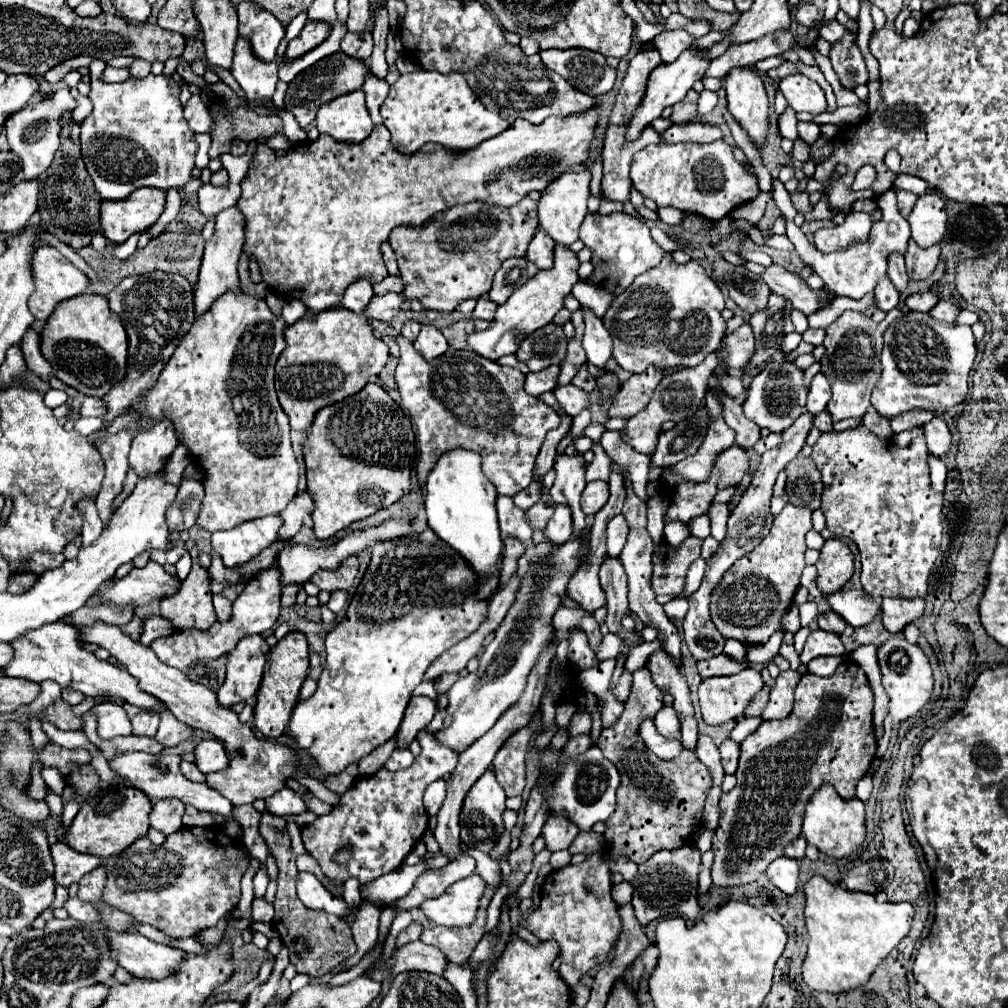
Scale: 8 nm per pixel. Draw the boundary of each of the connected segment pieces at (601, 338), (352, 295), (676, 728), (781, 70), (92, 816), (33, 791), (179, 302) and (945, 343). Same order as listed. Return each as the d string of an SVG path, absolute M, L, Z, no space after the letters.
M582 308L582 312L584 312L584 324L586 324L582 344L586 350L588 362L598 368L604 368L606 362L612 358L612 338L604 328L602 318L598 318L590 308Z
M360 278L360 280L356 280L354 284L350 284L344 290L342 306L348 308L348 310L352 310L352 312L356 312L356 314L362 314L362 308L366 308L366 304L370 302L372 296L374 296L374 292L372 292L370 280Z
M664 706L656 716L654 716L654 722L656 722L656 730L668 738L668 740L678 740L680 738L680 722L676 718L676 712L672 706Z
M790 61L784 62L778 68L772 68L767 72L767 75L772 79L782 79L786 76L798 73L796 65Z
M124 784L102 788L96 794L90 794L82 804L80 812L76 814L76 818L68 828L66 844L76 852L94 854L106 860L108 856L114 856L126 850L126 846L130 846L136 838L148 834L150 810L152 810L152 804L148 796L138 788L124 786Z
M36 764L32 786L28 788L28 796L32 796L34 800L44 800L44 796L48 796L48 790L50 790L42 780L41 770L41 766Z
M154 270L128 276L108 294L108 300L110 310L122 318L128 334L128 372L124 376L124 382L112 386L112 390L102 398L108 406L108 412L102 418L104 426L116 416L126 414L134 398L148 392L156 384L160 372L168 364L182 336L196 320L196 314L192 310L192 284L188 284L184 276L172 272Z
M906 312L902 318L892 322L892 326L888 326L884 334L884 348L880 354L882 376L872 390L872 406L882 416L894 418L912 408L938 410L938 408L952 408L956 404L962 404L968 396L968 376L974 358L976 358L976 338L970 326L940 322L920 312Z

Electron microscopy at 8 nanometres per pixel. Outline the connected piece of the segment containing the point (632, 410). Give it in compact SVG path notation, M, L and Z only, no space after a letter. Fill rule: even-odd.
M650 366L644 374L632 374L628 378L628 382L622 384L616 398L612 400L612 404L608 408L608 418L626 418L628 420L634 414L638 414L640 410L644 410L644 406L652 398L652 392L660 384L660 378L662 378L662 372L654 366Z

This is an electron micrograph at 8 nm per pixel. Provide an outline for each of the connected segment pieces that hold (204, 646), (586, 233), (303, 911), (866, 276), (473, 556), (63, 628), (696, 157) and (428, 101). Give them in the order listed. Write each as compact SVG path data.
M274 558L274 564L266 570L262 570L256 578L252 578L246 584L244 592L236 598L234 614L232 614L230 622L226 622L226 624L216 622L208 630L178 630L176 634L172 634L168 638L154 640L150 644L150 648L156 652L160 662L174 666L182 672L188 672L188 668L192 668L194 664L210 662L210 660L216 660L216 658L228 654L240 638L244 638L248 634L262 634L262 632L270 630L280 616L280 594L282 594L280 570L276 570L276 558Z
M626 212L618 214L586 214L580 226L580 240L592 250L594 274L588 284L602 286L618 296L624 288L628 288L634 278L654 266L660 264L660 258L666 254L650 236L650 228L642 218L630 216Z
M264 812L262 820L260 820L260 834L266 840L272 856L278 862L278 870L280 870L278 892L276 892L276 900L274 900L276 916L272 920L272 926L278 928L282 940L286 942L286 946L290 950L290 962L296 966L296 972L308 974L310 978L320 978L320 976L332 972L334 968L338 968L346 958L350 958L356 952L350 924L346 924L346 920L342 920L334 914L314 912L314 910L306 908L300 902L300 898L296 896L298 868L296 868L296 854L292 852L290 838L286 834L286 822L278 816L272 816L270 812Z
M776 179L773 185L773 199L781 213L786 217L786 236L796 246L796 252L798 252L802 264L808 266L808 268L812 268L812 274L818 274L824 280L826 288L832 290L836 296L846 296L846 298L852 298L852 300L860 300L864 294L868 294L868 292L874 290L876 282L882 276L886 276L888 254L890 252L896 252L896 250L902 252L902 254L906 252L906 244L910 240L910 224L898 212L896 190L888 190L886 194L882 194L878 198L878 206L882 208L884 218L872 226L870 238L866 242L858 242L856 246L850 246L848 250L842 250L842 252L818 254L818 250L810 242L804 242L804 234L802 234L802 230L794 222L797 211L790 200L789 192L785 189L784 184Z
M450 450L440 456L426 480L424 506L428 514L428 526L452 546L474 570L478 578L476 598L490 600L492 592L500 586L500 556L502 536L496 518L496 490L482 472L482 458L470 450Z
M62 620L30 630L28 634L22 634L20 638L16 638L16 642L10 642L10 646L12 646L14 658L6 668L2 668L6 676L26 678L30 682L54 680L62 688L74 688L86 696L122 698L128 704L134 704L146 710L156 710L156 712L164 708L162 702L156 702L156 698L152 698L150 694L144 694L144 690L138 688L136 678L132 678L126 670L106 660L98 660L92 652L84 650L82 642L76 640L76 630L70 624L64 624Z
M710 142L710 144L658 144L658 146L646 146L642 152L638 152L632 160L630 178L634 188L644 196L652 198L658 206L674 206L680 210L694 212L702 218L708 218L710 222L718 222L724 216L728 216L734 208L754 200L760 194L758 180L752 172L748 172L732 152L732 146L726 142Z
M418 70L402 74L392 86L380 108L384 126L392 134L392 144L402 154L414 154L428 142L442 144L452 150L468 150L480 142L498 136L510 124L500 114L490 112L464 80L464 74L440 74L434 70Z

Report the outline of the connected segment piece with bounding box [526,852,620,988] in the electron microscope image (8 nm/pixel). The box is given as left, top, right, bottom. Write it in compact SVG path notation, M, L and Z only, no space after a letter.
M600 852L590 854L582 864L568 864L556 872L550 872L542 884L540 906L526 916L526 928L536 938L558 942L562 958L558 974L570 988L580 982L582 974L606 960L620 934L618 906L612 900L610 876L612 872L608 868L608 858Z

